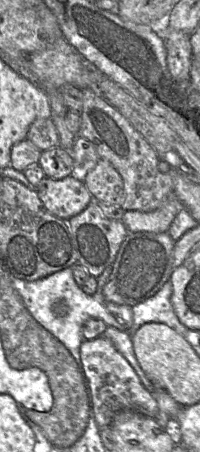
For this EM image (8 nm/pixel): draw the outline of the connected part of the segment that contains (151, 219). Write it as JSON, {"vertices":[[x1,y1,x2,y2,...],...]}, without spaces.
{"vertices":[[175,196,160,208,151,212,125,211,121,222,128,232,168,232,176,215,184,208,182,202]]}

